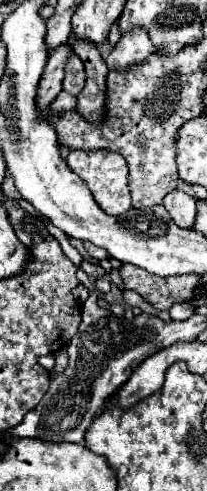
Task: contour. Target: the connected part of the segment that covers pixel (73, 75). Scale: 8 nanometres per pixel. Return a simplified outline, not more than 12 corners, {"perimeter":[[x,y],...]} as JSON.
{"perimeter":[[77,55],[65,67],[63,91],[79,95],[85,67]]}

